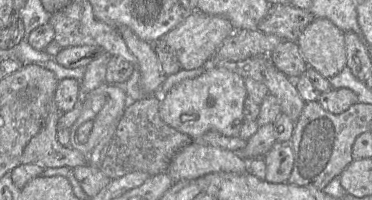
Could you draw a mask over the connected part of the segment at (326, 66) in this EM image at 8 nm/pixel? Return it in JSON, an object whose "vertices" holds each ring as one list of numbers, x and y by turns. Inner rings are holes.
{"vertices":[[315,18,297,43,308,66,328,79,347,65,344,32,326,18]]}

